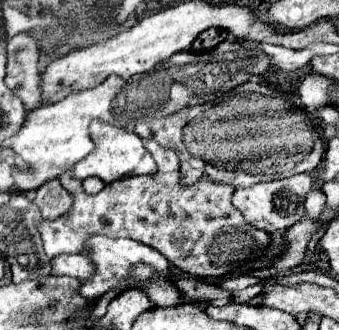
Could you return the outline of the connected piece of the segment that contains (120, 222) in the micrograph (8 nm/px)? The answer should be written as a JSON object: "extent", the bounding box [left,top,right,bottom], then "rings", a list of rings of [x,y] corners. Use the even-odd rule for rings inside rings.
{"extent":[36,140,270,278],"rings":[[[144,140],[144,146],[156,160],[158,170],[154,174],[142,174],[106,184],[94,196],[82,190],[82,180],[76,180],[68,174],[68,182],[62,182],[74,198],[68,216],[40,220],[36,224],[44,242],[44,250],[50,258],[54,254],[82,252],[86,234],[106,234],[114,238],[126,236],[152,246],[164,254],[172,266],[188,272],[190,276],[222,278],[236,270],[246,256],[256,254],[260,246],[270,242],[270,236],[264,230],[246,224],[238,210],[234,210],[230,202],[234,192],[232,186],[214,184],[206,178],[194,186],[182,186],[176,152],[162,148],[154,140]]]}

